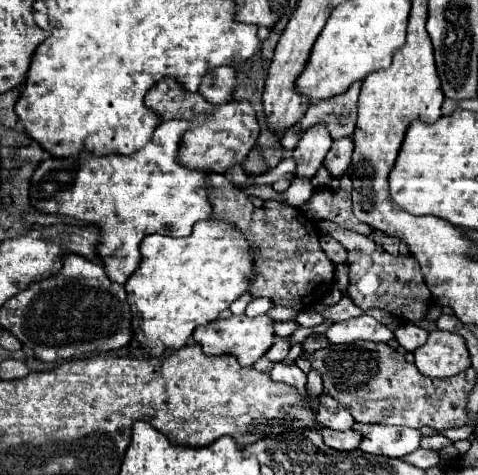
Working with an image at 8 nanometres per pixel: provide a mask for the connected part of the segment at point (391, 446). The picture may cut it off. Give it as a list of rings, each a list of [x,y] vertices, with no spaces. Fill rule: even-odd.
[[[354,423],[354,429],[362,433],[360,449],[364,453],[376,453],[386,457],[404,457],[416,451],[422,439],[422,433],[410,427]]]

